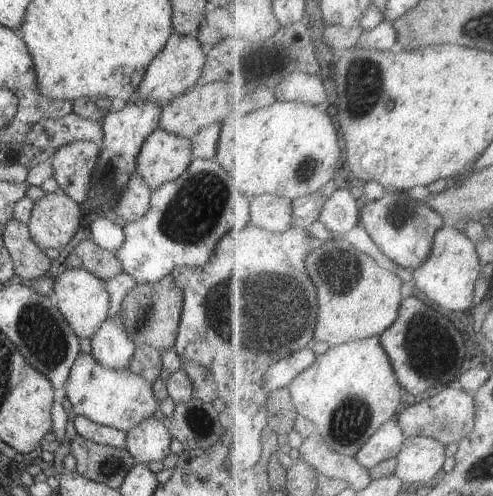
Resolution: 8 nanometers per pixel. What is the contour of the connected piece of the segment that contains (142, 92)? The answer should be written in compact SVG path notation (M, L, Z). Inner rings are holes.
M172 32L168 42L164 44L164 48L156 54L154 60L148 65L132 101L148 102L150 100L150 102L158 102L162 107L170 104L172 99L192 90L197 85L200 72L202 72L201 68L205 62L204 45L198 40L197 35L182 36L178 32Z

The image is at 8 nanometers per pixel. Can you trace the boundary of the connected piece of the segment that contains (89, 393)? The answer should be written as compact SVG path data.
M84 352L74 360L64 388L68 409L98 425L128 432L146 418L159 415L159 402L148 380L134 374L129 367L102 366L91 354Z

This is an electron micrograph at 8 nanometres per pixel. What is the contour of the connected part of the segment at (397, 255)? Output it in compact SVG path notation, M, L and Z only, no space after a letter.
M390 190L382 200L370 201L363 208L363 225L375 244L394 262L408 270L424 266L435 248L435 238L447 222L427 201L412 198L406 191Z

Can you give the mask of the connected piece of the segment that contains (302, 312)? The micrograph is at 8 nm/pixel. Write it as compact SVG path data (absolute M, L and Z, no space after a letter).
M254 222L242 232L226 232L214 246L208 264L198 267L176 267L170 274L183 292L183 307L174 343L180 358L202 364L213 374L219 388L217 402L224 415L228 443L226 468L228 472L254 468L263 457L263 438L270 426L268 392L264 378L266 372L280 360L296 354L316 339L320 300L318 286L310 276L306 256L314 250L314 239L298 223L286 232L274 232L259 227Z

